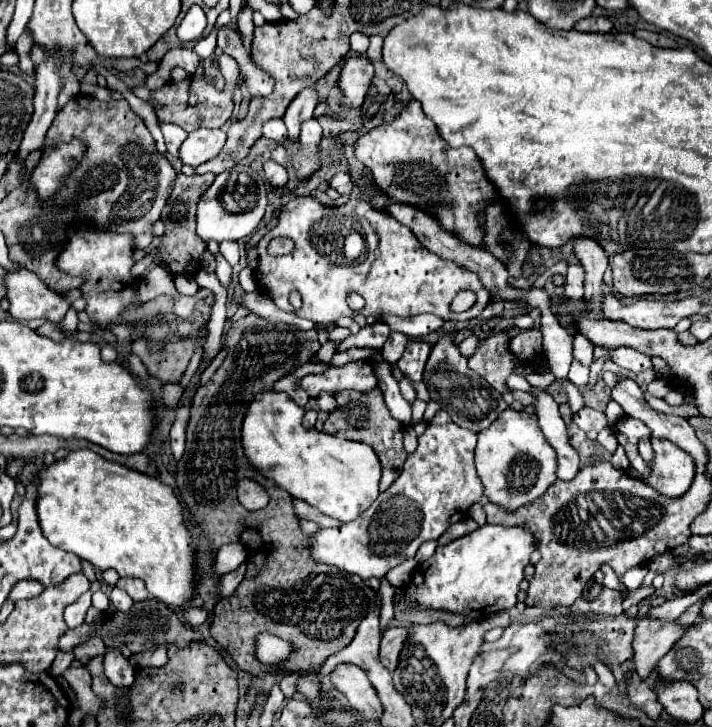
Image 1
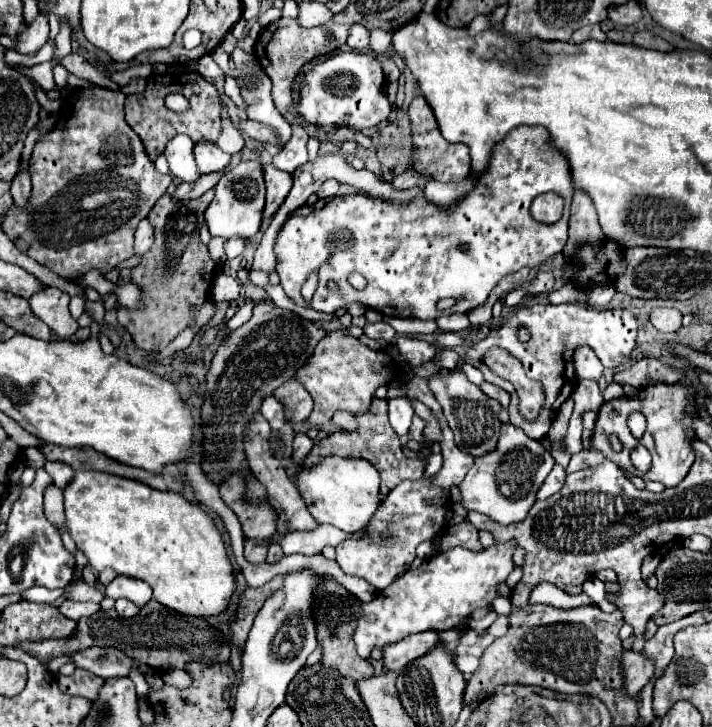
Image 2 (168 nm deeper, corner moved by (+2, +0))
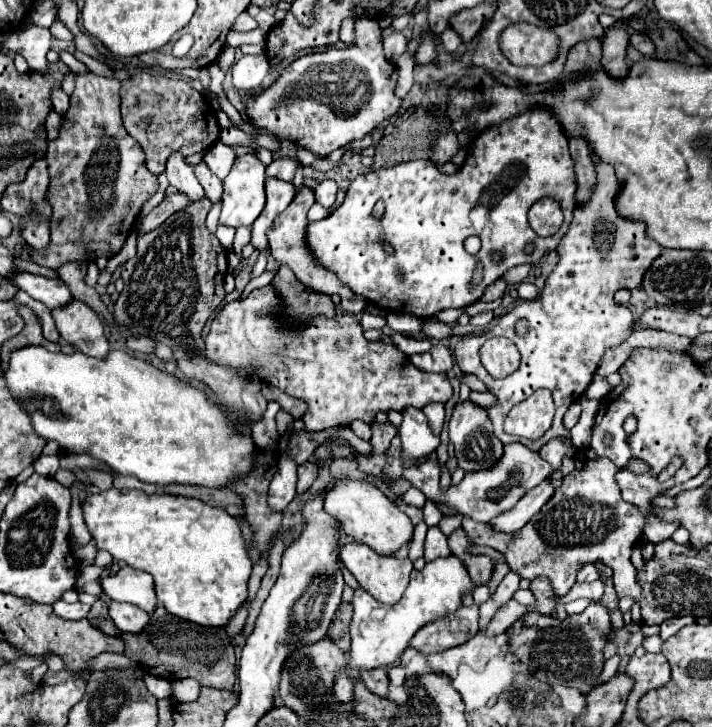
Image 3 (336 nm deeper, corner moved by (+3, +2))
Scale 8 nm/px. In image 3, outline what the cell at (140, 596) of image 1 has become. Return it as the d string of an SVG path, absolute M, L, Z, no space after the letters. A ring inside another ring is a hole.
M123 566L115 576L101 578L101 586L113 600L135 604L149 614L157 606L153 578L143 570Z

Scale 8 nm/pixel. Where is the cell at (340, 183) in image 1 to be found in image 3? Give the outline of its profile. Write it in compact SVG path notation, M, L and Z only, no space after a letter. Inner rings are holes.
M323 180L315 188L315 202L319 202L323 208L331 208L335 202L335 194L337 194L337 184L333 180Z

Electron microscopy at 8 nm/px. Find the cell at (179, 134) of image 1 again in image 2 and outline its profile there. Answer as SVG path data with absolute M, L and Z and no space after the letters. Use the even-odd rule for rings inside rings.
M180 134L180 136L174 136L164 150L170 164L170 174L180 178L182 182L194 182L200 176L192 156L192 148L194 148L194 142L188 136Z

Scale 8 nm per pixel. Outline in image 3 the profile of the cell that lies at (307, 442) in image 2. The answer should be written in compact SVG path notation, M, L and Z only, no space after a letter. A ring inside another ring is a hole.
M281 456L277 464L277 472L269 486L269 506L271 510L283 512L287 504L295 498L297 484L297 464L289 456Z

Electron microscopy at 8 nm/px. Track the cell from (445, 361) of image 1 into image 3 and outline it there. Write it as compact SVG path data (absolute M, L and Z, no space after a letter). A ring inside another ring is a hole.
M471 400L457 404L451 414L449 422L449 438L455 446L455 458L461 470L465 472L477 472L477 470L489 470L489 466L495 466L499 458L503 456L503 444L493 434L493 424L487 418L487 412L481 410L481 406L473 404Z

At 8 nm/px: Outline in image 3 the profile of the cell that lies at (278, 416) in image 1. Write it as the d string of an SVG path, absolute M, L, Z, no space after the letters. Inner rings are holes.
M351 478L339 480L325 496L325 512L335 516L341 522L341 530L353 540L367 544L381 556L391 556L399 548L411 542L413 538L413 522L411 518L397 508L381 490L377 490L369 482L359 482Z

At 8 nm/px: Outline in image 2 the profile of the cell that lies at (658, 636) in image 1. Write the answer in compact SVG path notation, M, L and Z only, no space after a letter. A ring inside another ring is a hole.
M624 650L622 666L624 666L624 690L630 696L636 696L654 676L652 660L648 660L648 656L636 650Z

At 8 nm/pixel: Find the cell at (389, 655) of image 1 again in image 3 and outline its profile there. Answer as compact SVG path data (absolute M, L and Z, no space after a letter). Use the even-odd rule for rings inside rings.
M461 606L455 614L441 618L441 622L429 622L421 630L417 630L409 646L417 648L421 654L435 654L459 646L479 632L477 620L479 620L477 606L473 608Z

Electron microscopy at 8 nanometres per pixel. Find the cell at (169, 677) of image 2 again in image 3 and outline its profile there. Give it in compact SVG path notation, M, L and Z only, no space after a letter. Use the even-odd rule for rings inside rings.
M185 678L185 680L179 680L179 682L173 682L173 698L177 702L195 702L199 698L199 692L201 692L201 684L191 680L191 678Z

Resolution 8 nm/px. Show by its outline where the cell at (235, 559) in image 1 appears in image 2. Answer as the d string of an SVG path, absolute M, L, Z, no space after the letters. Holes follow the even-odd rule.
M320 524L316 530L312 532L286 532L286 534L274 534L270 538L268 544L280 544L284 554L306 554L306 556L314 556L318 552L322 552L322 548L326 544L336 546L340 544L344 538L350 537L351 534L346 534L334 526L328 524Z

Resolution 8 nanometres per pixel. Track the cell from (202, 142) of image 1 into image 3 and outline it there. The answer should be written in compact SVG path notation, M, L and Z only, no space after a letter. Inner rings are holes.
M217 142L213 148L209 148L203 156L205 164L209 166L209 170L217 176L217 178L225 178L229 172L231 172L231 166L235 162L235 152L231 146L223 144L223 142Z

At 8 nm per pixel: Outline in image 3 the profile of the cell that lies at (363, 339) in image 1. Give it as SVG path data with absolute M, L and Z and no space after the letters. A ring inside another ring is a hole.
M389 314L387 316L387 326L395 332L407 334L407 336L423 336L423 324L421 318L415 318L411 314Z

